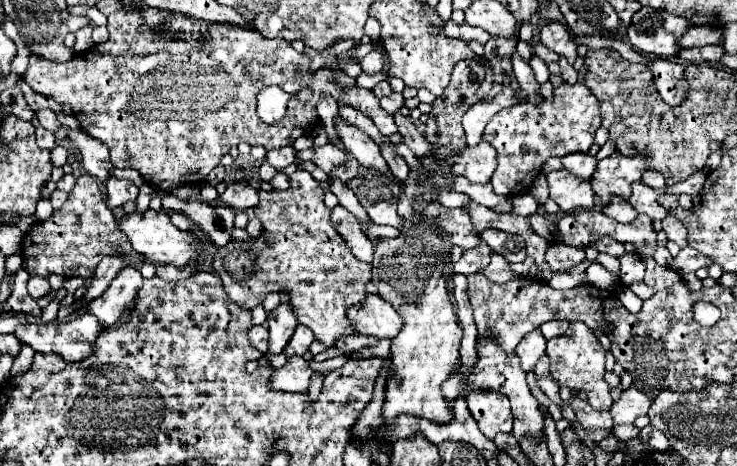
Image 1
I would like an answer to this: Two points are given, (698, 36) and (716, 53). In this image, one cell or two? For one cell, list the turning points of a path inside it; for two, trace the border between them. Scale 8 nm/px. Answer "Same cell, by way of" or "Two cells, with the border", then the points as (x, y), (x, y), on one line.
Two cells, with the border (697, 49), (698, 47), (703, 47), (706, 45), (721, 44)

